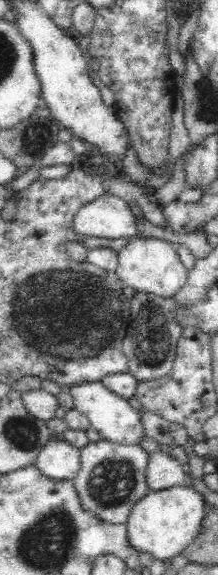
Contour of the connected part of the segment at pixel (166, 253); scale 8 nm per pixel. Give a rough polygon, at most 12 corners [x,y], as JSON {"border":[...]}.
{"border":[[134,237],[117,251],[119,281],[169,298],[187,282],[177,245]]}

